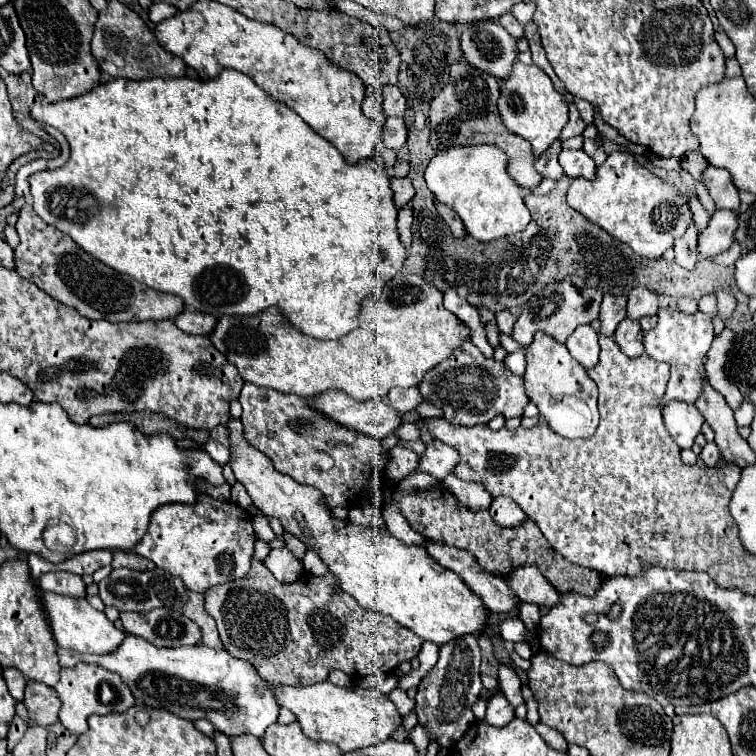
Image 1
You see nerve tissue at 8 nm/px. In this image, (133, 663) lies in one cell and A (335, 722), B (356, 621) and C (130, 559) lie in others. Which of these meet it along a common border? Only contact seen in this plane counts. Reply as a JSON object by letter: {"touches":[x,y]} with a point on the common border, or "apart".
{"A":{"touches":[276,698]},"B":{"touches":[252,665]},"C":"apart"}

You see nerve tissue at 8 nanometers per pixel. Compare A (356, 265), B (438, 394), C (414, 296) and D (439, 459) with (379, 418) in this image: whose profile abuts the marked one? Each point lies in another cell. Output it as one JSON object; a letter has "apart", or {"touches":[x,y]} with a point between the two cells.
{"A":"apart","B":"apart","C":{"touches":[348,395]},"D":"apart"}

